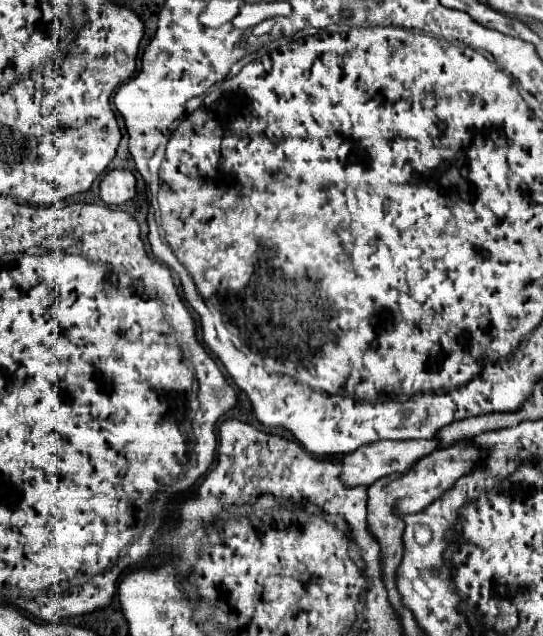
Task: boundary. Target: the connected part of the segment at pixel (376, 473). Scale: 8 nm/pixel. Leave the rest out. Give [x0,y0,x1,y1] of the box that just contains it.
[341,439,441,485]

